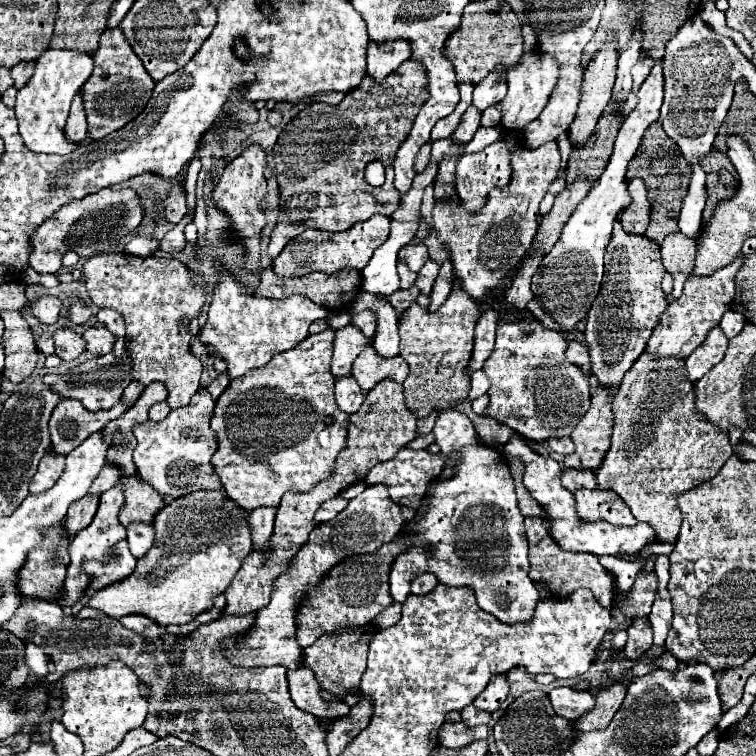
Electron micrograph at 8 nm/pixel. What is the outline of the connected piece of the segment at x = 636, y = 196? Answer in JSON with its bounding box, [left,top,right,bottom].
[620,178,650,234]

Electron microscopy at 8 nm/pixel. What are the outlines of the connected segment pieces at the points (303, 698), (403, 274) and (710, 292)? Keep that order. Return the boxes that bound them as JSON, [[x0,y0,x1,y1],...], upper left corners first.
[[288,668,350,718],[398,262,416,288],[646,260,742,358]]

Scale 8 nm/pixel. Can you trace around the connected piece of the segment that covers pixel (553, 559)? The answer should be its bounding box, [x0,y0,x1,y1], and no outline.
[524,518,614,608]

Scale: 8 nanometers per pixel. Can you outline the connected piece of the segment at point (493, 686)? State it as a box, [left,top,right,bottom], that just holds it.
[474,676,508,712]

